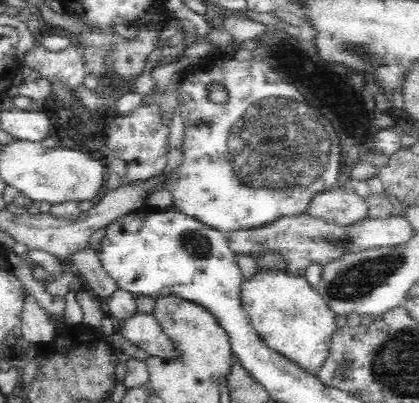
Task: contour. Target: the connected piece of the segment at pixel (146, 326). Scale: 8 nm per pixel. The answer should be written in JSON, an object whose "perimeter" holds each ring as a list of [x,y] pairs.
{"perimeter":[[[140,313],[123,324],[117,324],[117,331],[134,345],[144,349],[150,357],[158,357],[166,362],[178,362],[184,358],[183,352],[153,314]]]}

